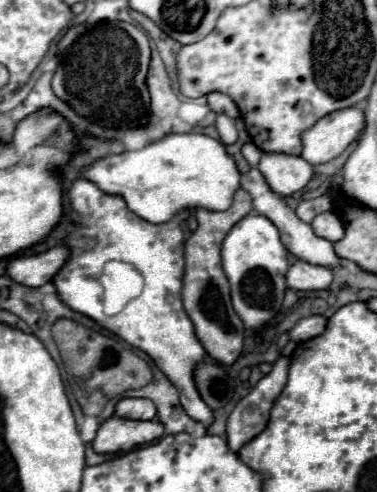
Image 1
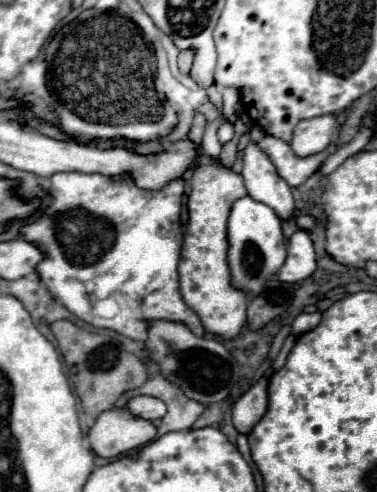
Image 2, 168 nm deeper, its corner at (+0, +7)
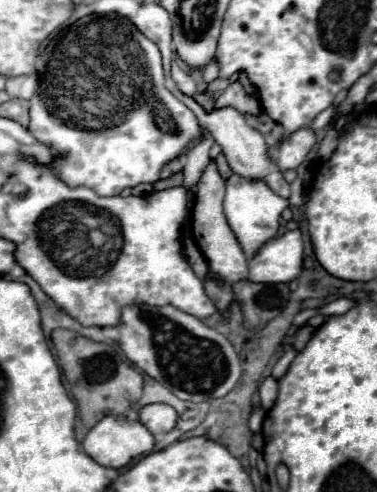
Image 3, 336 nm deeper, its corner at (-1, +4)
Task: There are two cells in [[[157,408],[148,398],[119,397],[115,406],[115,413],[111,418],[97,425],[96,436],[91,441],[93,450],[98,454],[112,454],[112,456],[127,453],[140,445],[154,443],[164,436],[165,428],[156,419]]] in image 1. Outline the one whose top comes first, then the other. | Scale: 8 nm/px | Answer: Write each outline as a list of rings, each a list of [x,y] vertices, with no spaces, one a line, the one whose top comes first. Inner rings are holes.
[[[119,397],[114,415],[130,420],[154,420],[157,415],[157,408],[153,401],[148,398]]]
[[[113,415],[97,425],[94,431],[93,450],[98,454],[116,456],[161,439],[165,428],[157,419],[141,421]]]

